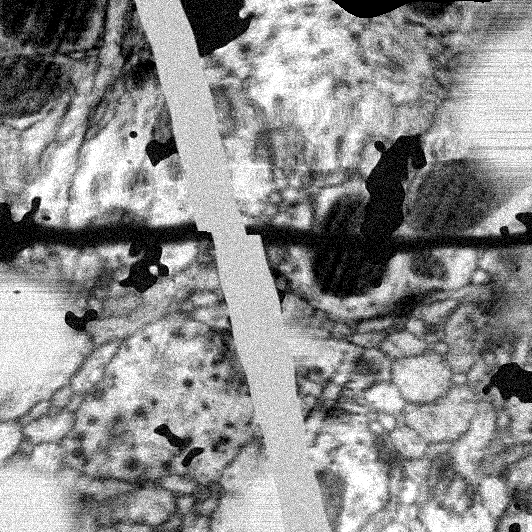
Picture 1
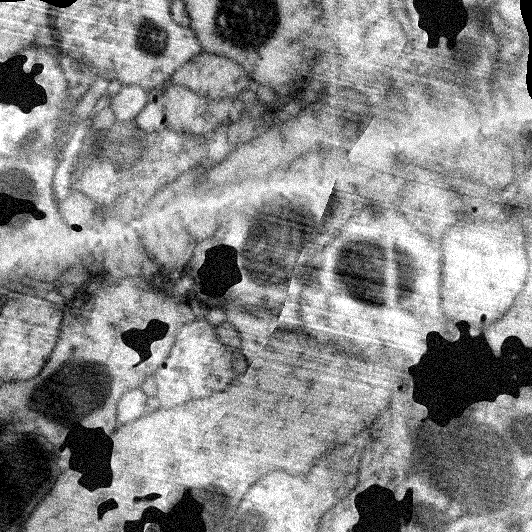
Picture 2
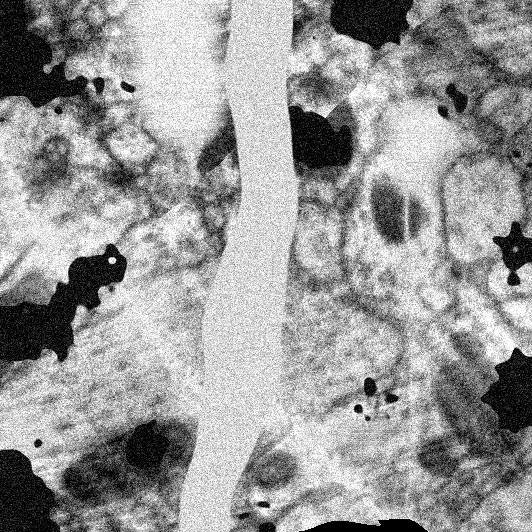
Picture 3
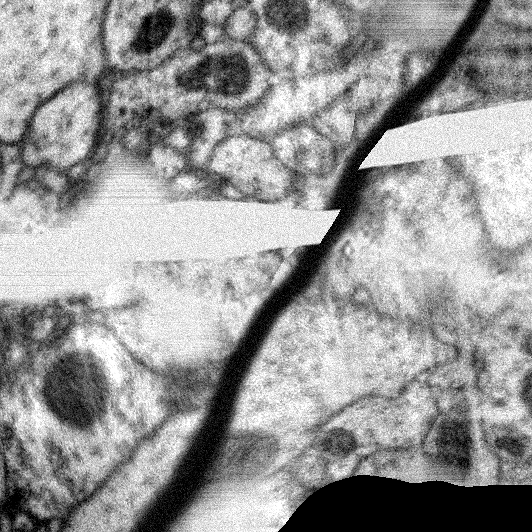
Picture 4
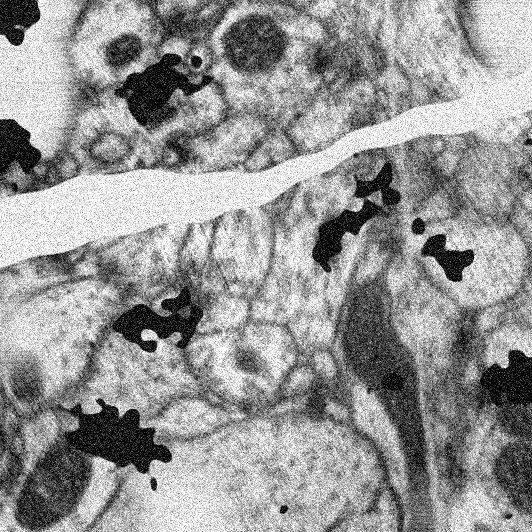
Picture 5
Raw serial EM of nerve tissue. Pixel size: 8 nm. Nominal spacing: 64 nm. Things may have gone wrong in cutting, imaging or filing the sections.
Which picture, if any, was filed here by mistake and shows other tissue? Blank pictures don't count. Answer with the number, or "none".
1

